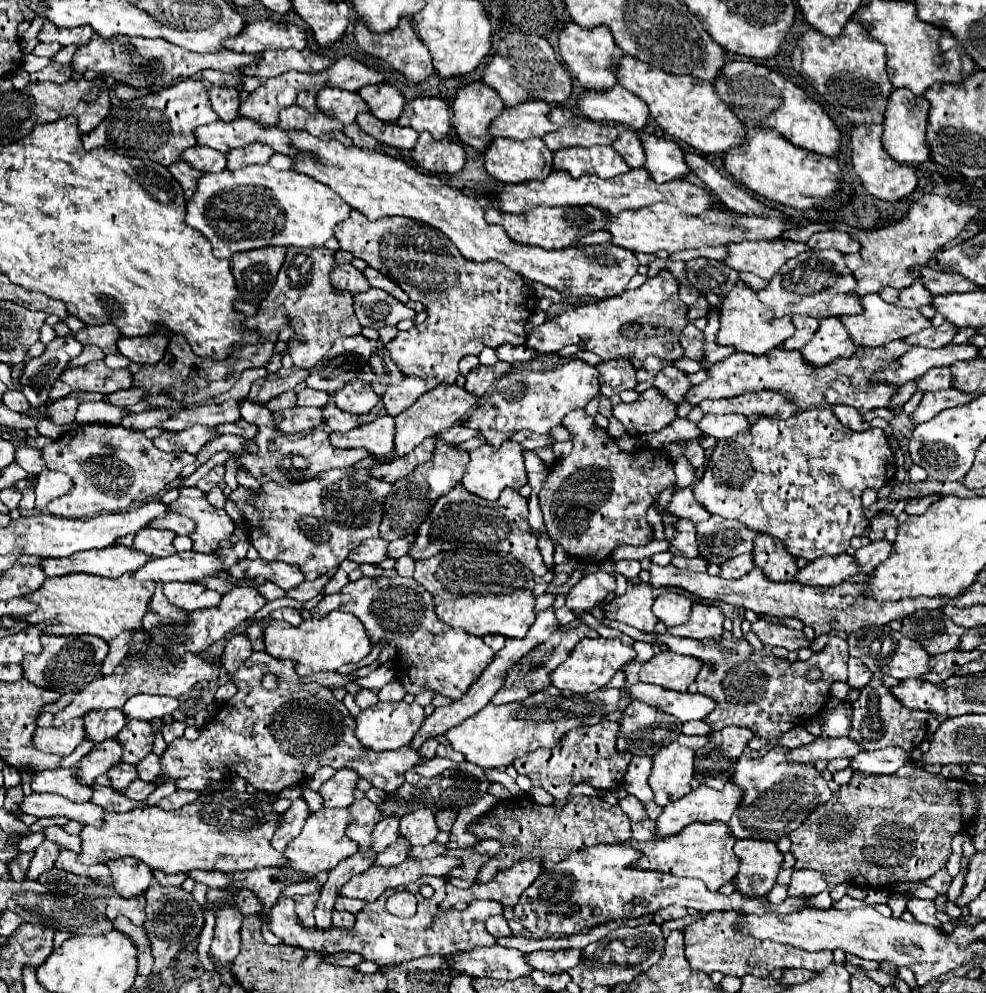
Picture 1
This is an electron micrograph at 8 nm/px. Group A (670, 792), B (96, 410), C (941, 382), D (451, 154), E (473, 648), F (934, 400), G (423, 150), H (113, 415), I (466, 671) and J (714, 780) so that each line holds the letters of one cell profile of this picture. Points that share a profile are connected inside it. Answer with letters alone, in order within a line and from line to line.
A
B H
C
D G
E I
F
J

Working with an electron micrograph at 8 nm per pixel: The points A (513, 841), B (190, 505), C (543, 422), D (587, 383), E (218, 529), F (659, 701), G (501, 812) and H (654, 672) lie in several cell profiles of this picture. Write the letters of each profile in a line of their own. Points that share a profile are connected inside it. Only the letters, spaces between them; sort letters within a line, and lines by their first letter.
A G
B E
C D
F
H

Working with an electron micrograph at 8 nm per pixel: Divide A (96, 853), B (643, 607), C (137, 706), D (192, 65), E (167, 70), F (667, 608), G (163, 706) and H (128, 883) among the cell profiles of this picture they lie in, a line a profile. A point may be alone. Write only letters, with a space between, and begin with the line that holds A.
A
B
C G
D E
F
H

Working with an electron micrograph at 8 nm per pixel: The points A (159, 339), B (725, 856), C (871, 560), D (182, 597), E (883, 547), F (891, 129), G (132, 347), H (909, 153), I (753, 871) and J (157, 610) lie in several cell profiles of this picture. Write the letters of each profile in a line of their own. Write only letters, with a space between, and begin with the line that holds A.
A G
B
C E
D
F H
I
J

